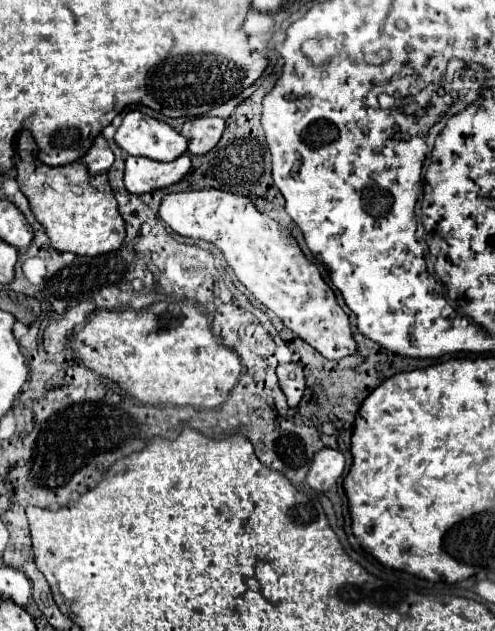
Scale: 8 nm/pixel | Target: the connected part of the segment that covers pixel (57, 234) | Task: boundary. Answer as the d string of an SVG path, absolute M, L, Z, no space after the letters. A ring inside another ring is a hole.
M22 131L16 139L16 181L22 189L22 193L26 195L34 217L46 229L46 233L52 241L52 247L60 253L68 251L74 255L90 255L90 257L116 251L126 237L126 223L118 211L118 203L114 199L106 173L92 177L86 171L82 161L70 163L66 167L48 167L36 159L36 147L30 143L30 139L32 139L32 135L28 131Z

